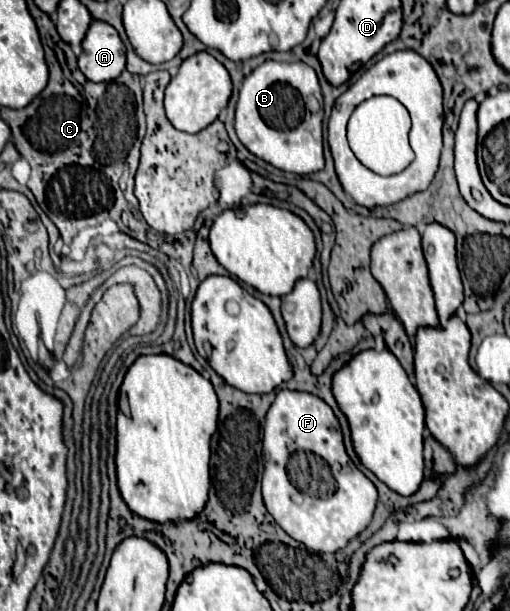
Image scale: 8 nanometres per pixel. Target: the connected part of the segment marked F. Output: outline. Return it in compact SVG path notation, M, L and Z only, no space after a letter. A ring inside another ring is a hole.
M281 390L277 394L265 422L263 460L265 460L265 474L263 474L265 506L285 532L297 542L305 544L307 548L319 554L339 552L371 524L379 498L377 488L347 456L339 420L319 396L293 390ZM293 458L301 460L301 464L297 466L297 478L291 478L289 470L289 466L293 466L291 464ZM333 492L335 500L319 500L308 496L308 494L331 496Z

